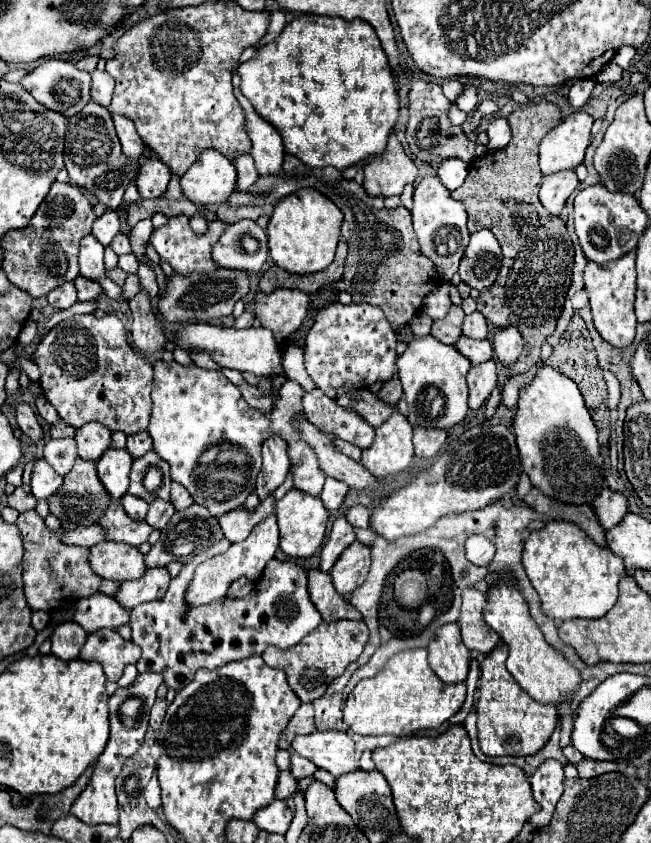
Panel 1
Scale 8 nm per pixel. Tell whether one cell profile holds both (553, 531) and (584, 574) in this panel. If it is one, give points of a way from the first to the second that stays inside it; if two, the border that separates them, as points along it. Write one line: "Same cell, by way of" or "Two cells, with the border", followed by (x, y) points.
Same cell, by way of (565, 551)

